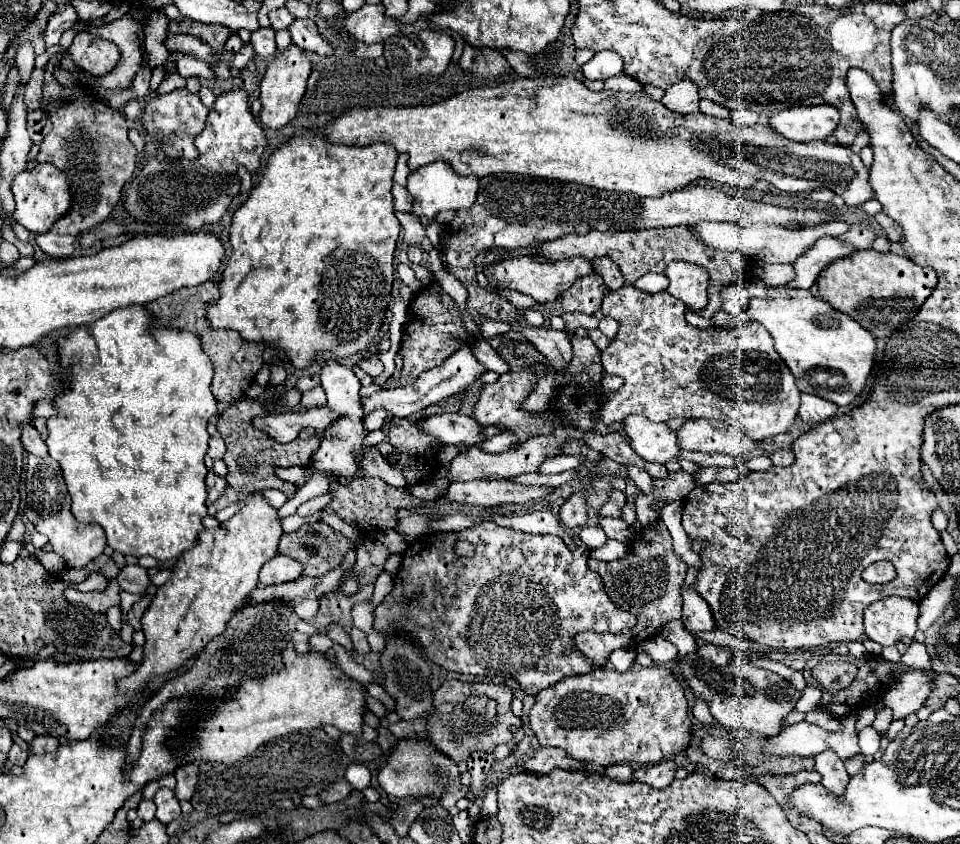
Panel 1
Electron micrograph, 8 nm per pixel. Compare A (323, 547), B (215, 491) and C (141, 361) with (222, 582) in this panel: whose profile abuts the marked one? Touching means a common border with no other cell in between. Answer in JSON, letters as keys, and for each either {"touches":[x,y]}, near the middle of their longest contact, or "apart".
{"A":{"touches":[278,542]},"B":"apart","C":{"touches":[192,545]}}

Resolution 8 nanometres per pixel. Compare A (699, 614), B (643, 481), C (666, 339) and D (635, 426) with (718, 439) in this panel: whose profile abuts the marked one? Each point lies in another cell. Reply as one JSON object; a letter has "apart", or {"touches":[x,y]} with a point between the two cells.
{"A":"apart","B":"apart","C":{"touches":[727,424]},"D":{"touches":[677,439]}}

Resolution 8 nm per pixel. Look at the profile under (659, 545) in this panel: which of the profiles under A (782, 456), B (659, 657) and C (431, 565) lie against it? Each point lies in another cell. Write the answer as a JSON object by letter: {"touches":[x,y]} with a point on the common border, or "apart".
{"A":"apart","B":{"touches":[646,640]},"C":{"touches":[599,633]}}

